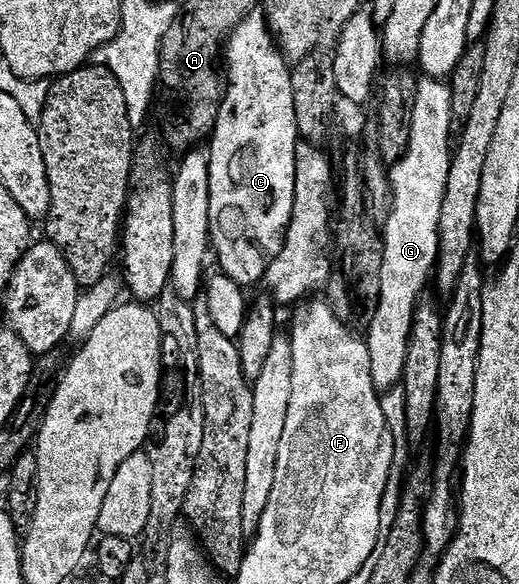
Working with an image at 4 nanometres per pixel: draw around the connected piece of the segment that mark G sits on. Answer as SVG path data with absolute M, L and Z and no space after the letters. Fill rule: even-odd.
M426 76L418 79L413 104L413 132L409 136L409 148L405 156L394 163L389 170L391 197L387 214L387 227L382 227L383 263L379 277L379 303L377 316L365 332L369 348L369 364L373 372L375 389L386 392L398 386L403 380L405 352L409 352L409 336L415 323L415 305L428 289L435 262L439 258L439 225L441 224L441 204L445 200L445 183L449 180L449 168L453 153L453 134L451 138L451 88L446 81Z

